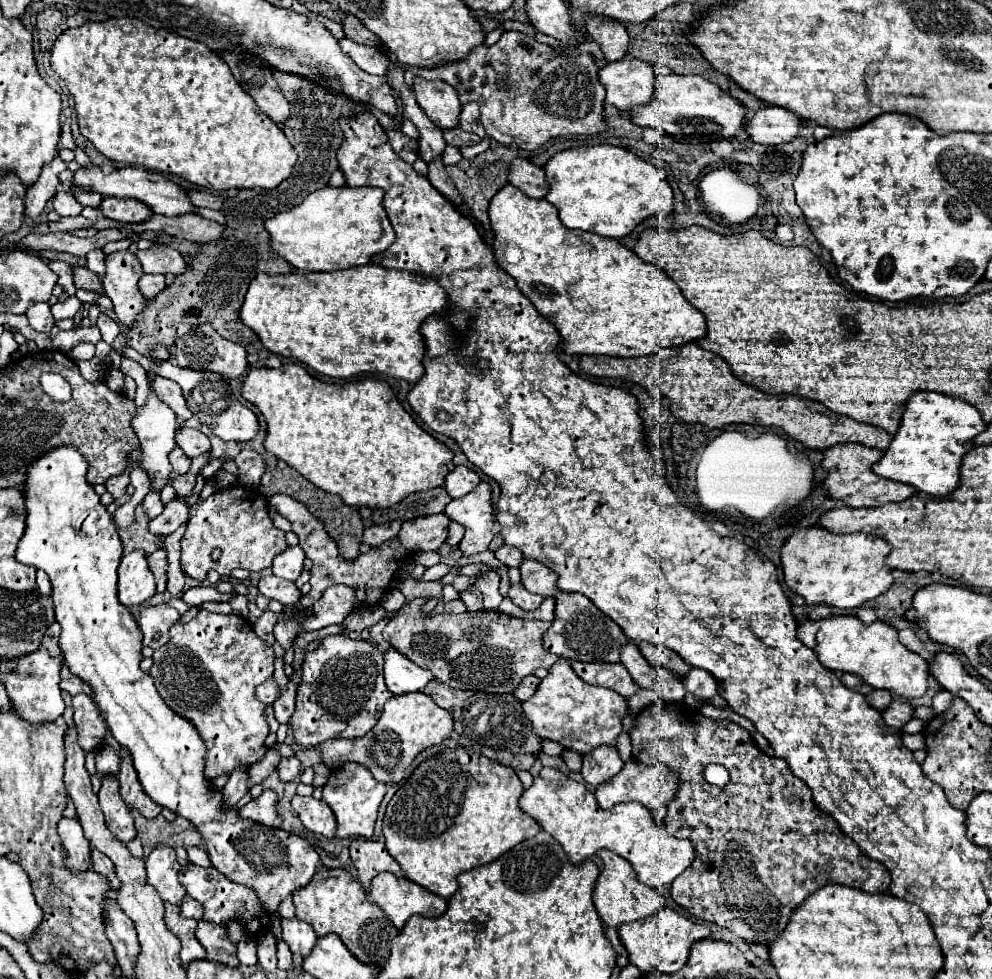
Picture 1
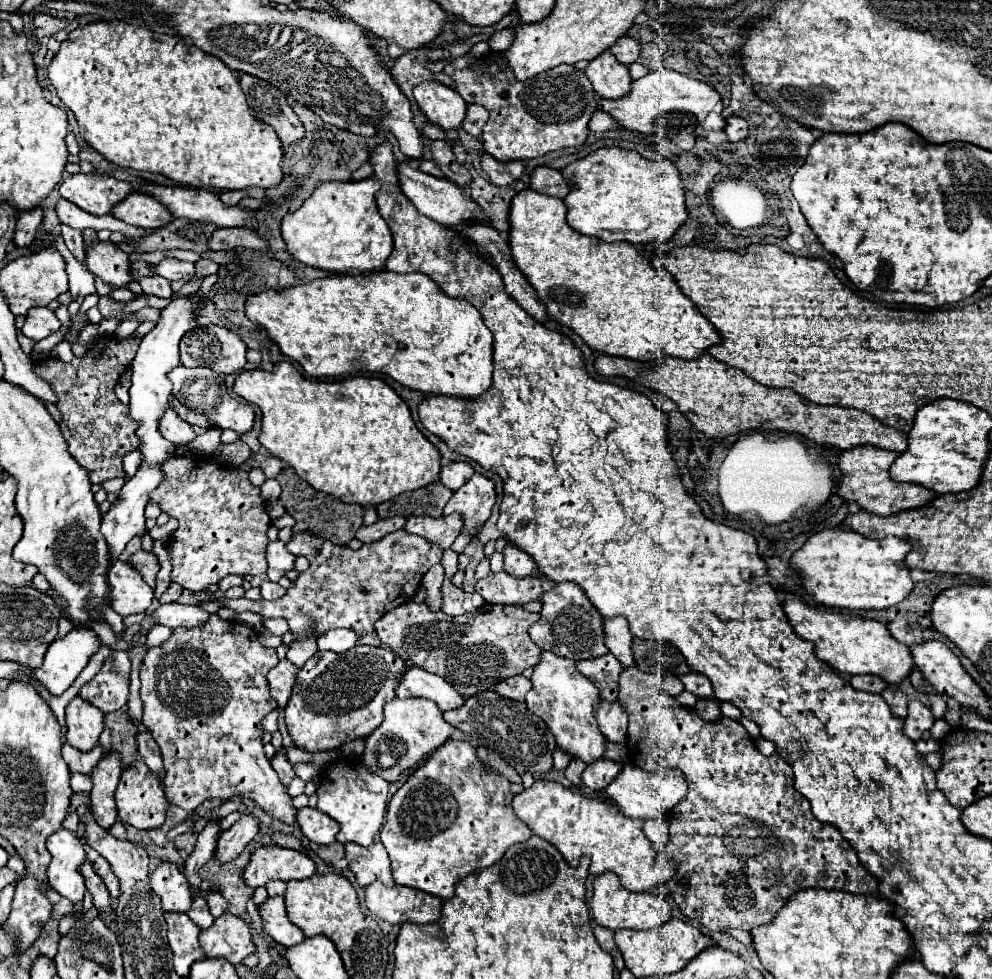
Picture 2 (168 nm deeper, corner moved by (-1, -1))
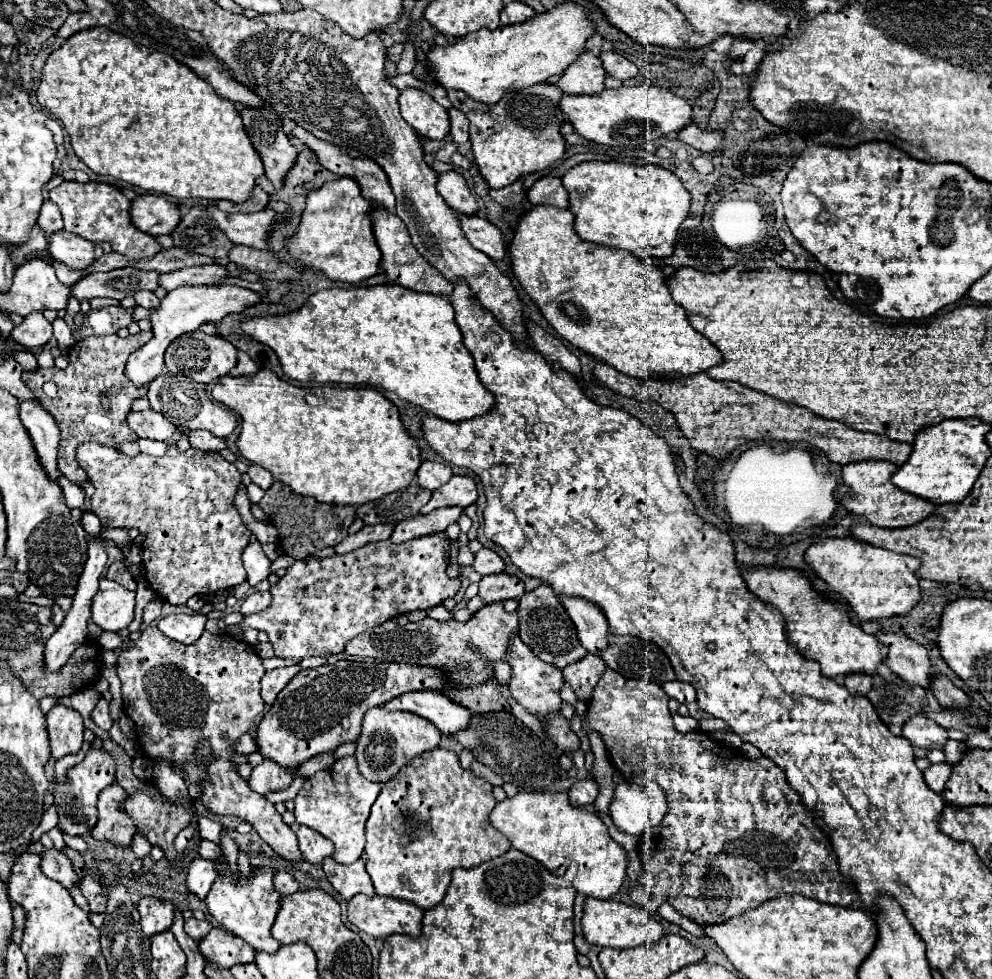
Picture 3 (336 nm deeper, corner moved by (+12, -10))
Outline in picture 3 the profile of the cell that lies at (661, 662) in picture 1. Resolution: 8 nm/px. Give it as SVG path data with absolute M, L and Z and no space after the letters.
M610 635L608 643L610 645L604 649L602 659L616 673L628 679L646 679L660 685L676 679L676 673L662 649L648 639Z

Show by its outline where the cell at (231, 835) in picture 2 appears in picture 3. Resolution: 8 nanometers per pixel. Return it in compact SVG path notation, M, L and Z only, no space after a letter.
M196 857L188 867L188 879L186 879L188 891L198 897L206 897L214 881L216 881L216 861Z

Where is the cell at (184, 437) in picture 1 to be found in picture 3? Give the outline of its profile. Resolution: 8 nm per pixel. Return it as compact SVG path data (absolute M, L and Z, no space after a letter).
M146 409L142 413L130 413L128 425L132 425L132 431L138 433L138 437L156 439L156 441L168 441L176 433L176 425L168 423L168 419L154 409Z

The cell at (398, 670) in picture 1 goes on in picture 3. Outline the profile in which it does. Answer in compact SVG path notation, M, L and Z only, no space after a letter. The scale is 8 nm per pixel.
M412 691L398 695L384 705L388 711L412 711L424 719L430 719L440 733L452 735L468 725L470 711L448 699L442 691Z

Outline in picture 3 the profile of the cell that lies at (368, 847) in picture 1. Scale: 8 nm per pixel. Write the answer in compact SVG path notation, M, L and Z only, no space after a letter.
M332 857L322 861L324 873L332 887L346 899L350 901L354 895L364 893L364 895L374 895L374 885L372 879L366 871L366 861L358 859L350 865L340 865Z

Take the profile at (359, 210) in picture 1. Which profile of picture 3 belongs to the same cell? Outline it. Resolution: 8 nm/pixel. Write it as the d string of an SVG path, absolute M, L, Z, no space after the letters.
M342 177L308 193L308 205L300 217L298 231L286 239L288 253L304 267L322 271L332 281L360 283L378 271L380 249L370 227L370 211L376 203L364 199L354 179Z

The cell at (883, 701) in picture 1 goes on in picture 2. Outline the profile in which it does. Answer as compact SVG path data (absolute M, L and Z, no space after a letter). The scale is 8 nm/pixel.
M889 686L881 692L881 696L885 698L885 702L889 704L889 708L893 710L893 714L897 714L899 718L905 718L907 716L907 694L899 688L899 686Z

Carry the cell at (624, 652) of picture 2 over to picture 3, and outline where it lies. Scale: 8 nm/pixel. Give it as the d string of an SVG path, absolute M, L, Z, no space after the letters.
M560 597L560 599L570 619L578 627L580 643L592 655L600 655L600 651L608 647L608 633L610 633L604 613L594 603L586 603L584 599L576 599L576 597Z

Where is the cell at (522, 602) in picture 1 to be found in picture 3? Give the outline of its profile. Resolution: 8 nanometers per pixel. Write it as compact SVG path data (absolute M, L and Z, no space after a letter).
M508 573L498 575L486 575L480 579L478 597L484 603L496 603L496 601L508 601L508 599L520 599L524 595L524 583L518 577L512 577Z

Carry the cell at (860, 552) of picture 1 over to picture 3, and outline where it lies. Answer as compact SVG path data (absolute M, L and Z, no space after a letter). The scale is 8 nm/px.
M828 537L812 543L804 555L810 569L822 579L836 595L840 595L862 621L878 621L892 615L906 615L920 601L920 587L916 569L920 559L912 555L878 549L852 537Z

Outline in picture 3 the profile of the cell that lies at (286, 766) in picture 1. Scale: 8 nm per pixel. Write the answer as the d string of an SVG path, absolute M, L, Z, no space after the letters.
M264 759L260 765L254 767L248 783L250 783L252 791L266 795L270 791L278 791L278 789L288 787L292 783L292 777L290 777L290 771L280 767L276 761Z

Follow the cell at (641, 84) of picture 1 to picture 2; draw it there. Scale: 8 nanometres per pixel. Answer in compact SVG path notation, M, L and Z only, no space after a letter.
M609 50L601 52L587 64L585 76L589 78L593 90L601 98L621 98L631 88L629 70L623 64L619 64Z

